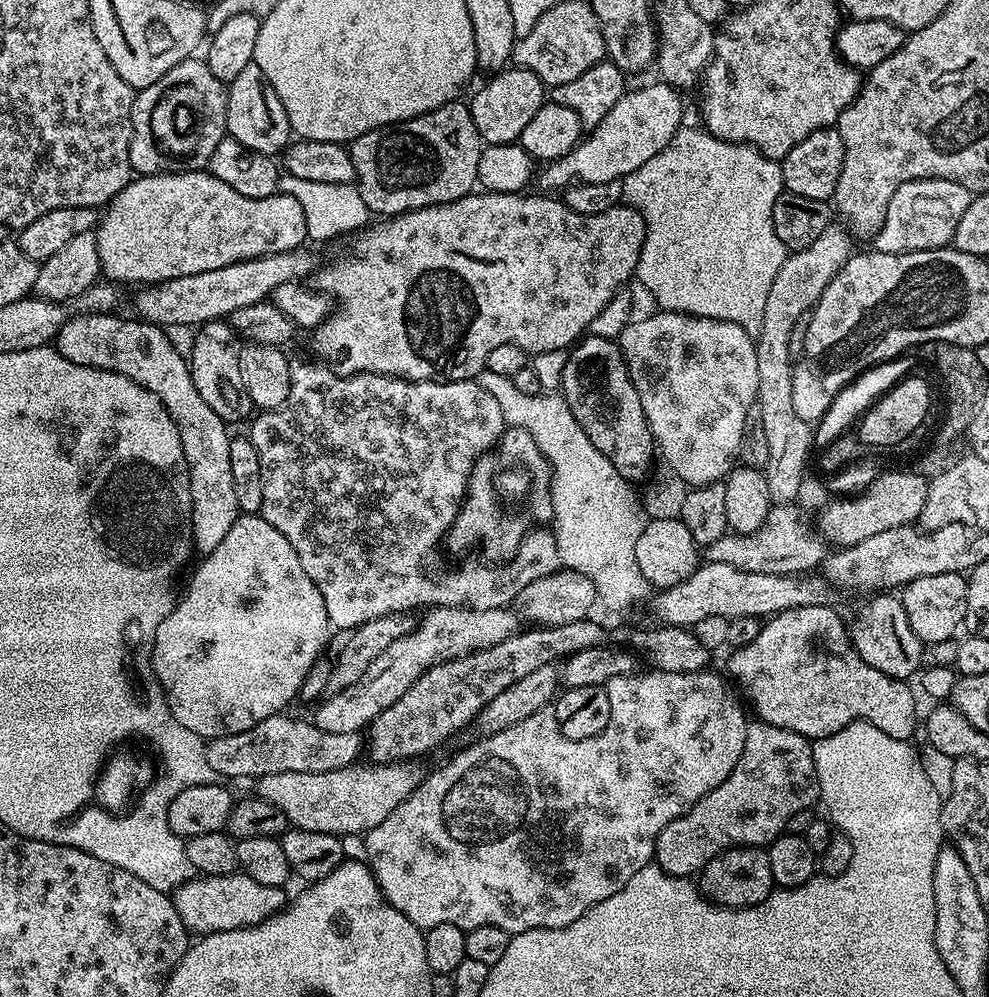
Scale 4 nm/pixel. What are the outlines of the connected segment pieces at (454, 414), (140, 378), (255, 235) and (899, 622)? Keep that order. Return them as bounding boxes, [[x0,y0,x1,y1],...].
[[250,359,506,630],[54,312,242,557],[95,170,308,286],[851,595,924,681]]

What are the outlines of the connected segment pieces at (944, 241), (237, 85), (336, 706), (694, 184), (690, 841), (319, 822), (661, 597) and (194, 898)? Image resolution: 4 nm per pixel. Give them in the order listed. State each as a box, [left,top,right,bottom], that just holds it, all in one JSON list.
[[875,178,973,254],[227,63,294,157],[314,606,518,734],[623,126,786,333],[654,723,821,878],[255,762,422,837],[651,562,830,629],[171,870,286,934]]

